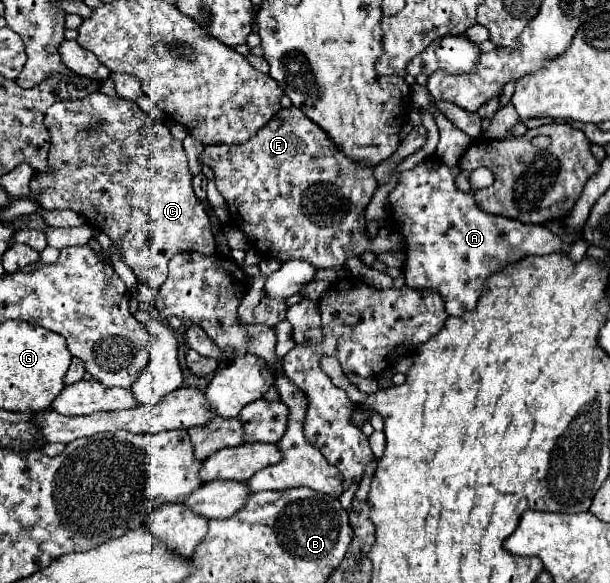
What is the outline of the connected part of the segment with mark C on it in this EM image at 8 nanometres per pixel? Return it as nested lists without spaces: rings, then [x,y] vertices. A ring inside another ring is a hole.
[[[93,92],[81,100],[55,102],[45,114],[45,126],[51,134],[51,148],[47,156],[47,168],[35,172],[31,178],[31,192],[43,208],[69,208],[83,214],[89,224],[107,232],[113,242],[123,250],[123,260],[133,268],[139,282],[159,290],[167,278],[167,262],[177,252],[199,252],[213,256],[215,238],[205,206],[199,202],[191,188],[193,174],[187,164],[187,154],[181,140],[175,140],[169,128],[161,120],[153,120],[147,114],[139,116],[139,106],[119,96],[107,96]],[[89,122],[101,122],[101,130],[89,130]]]

